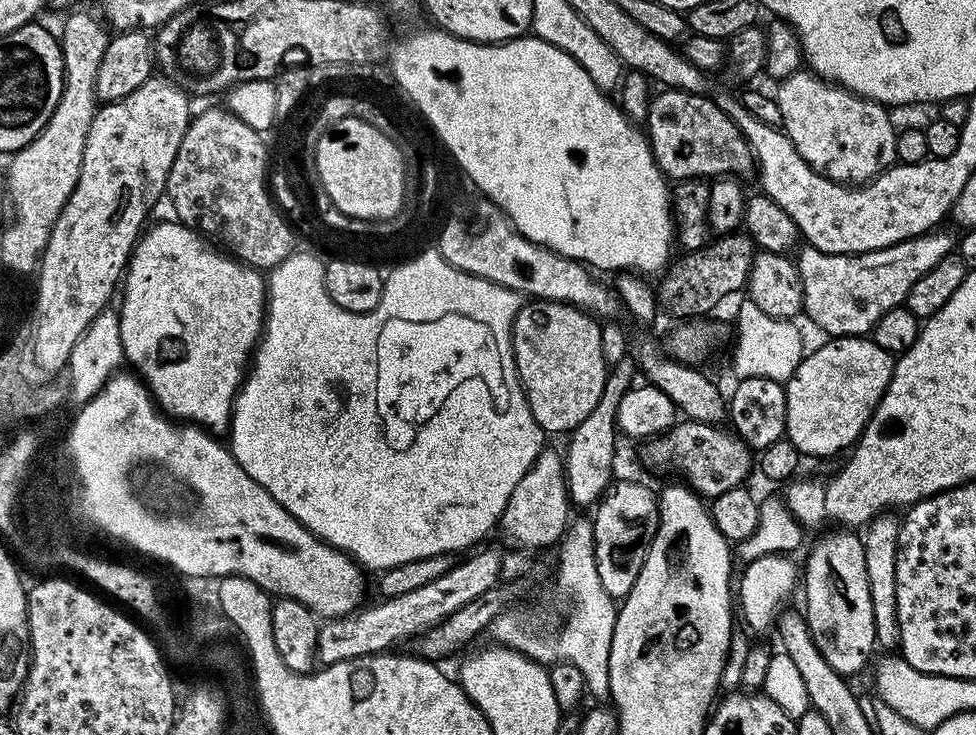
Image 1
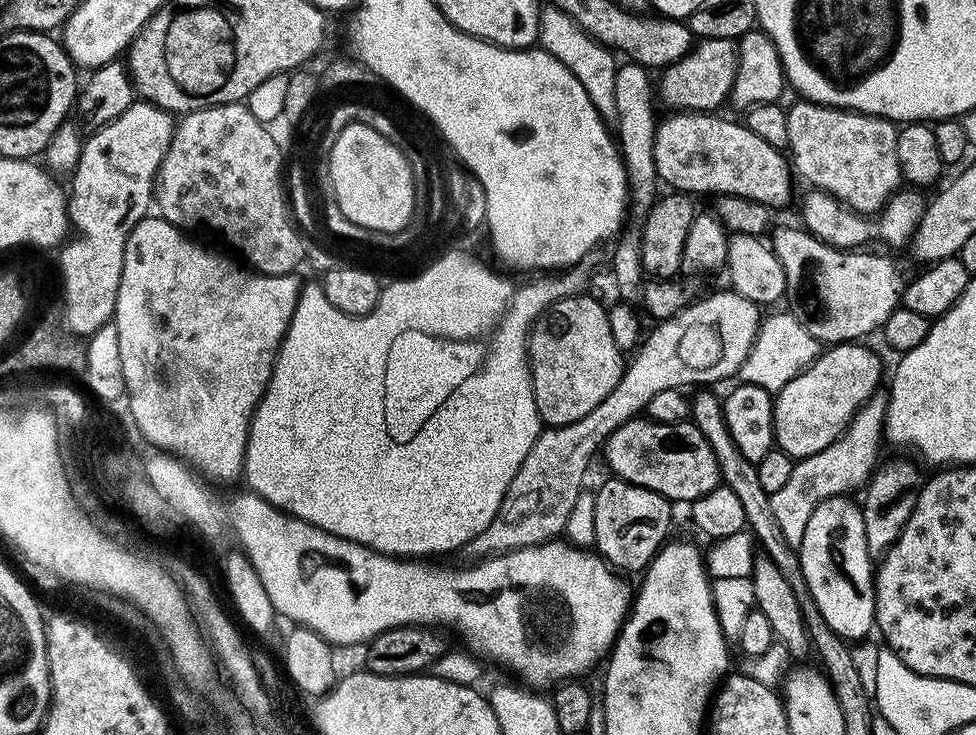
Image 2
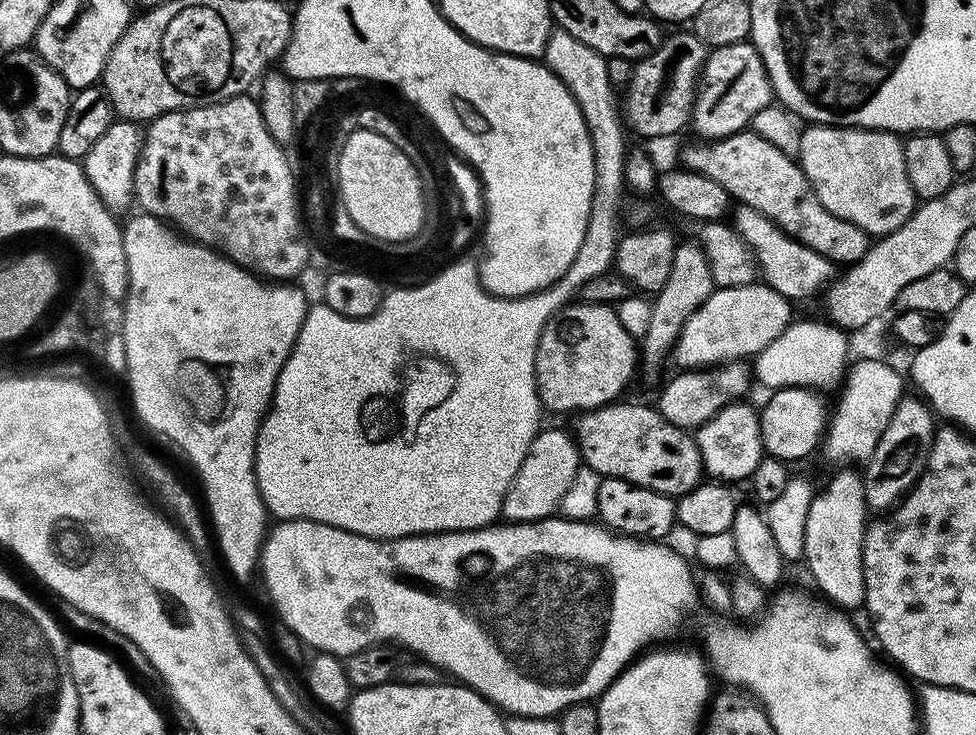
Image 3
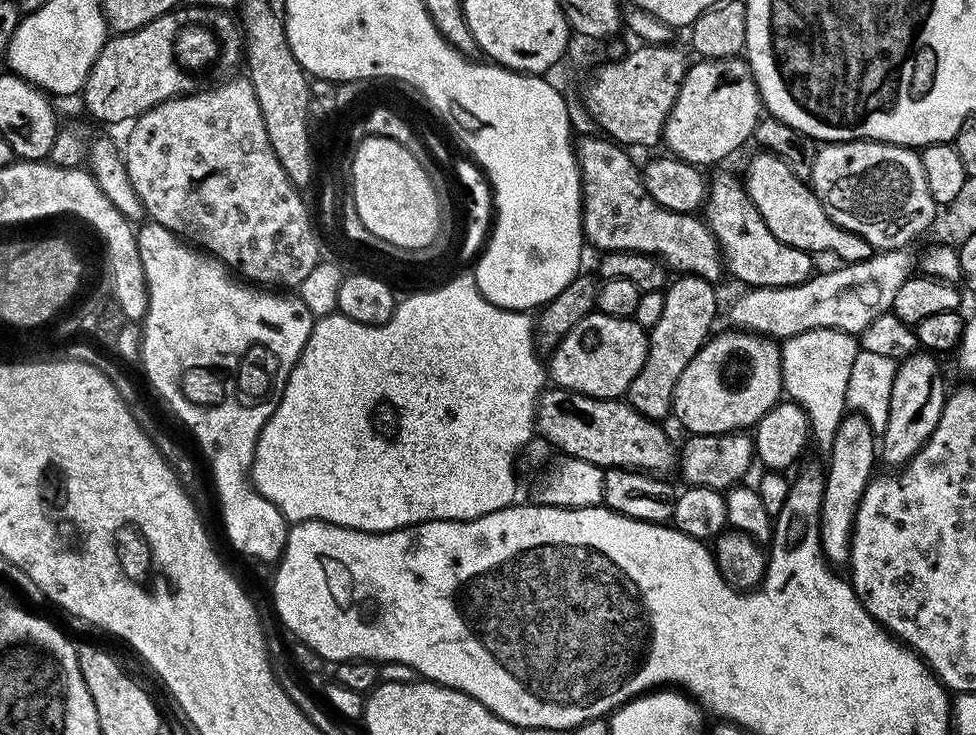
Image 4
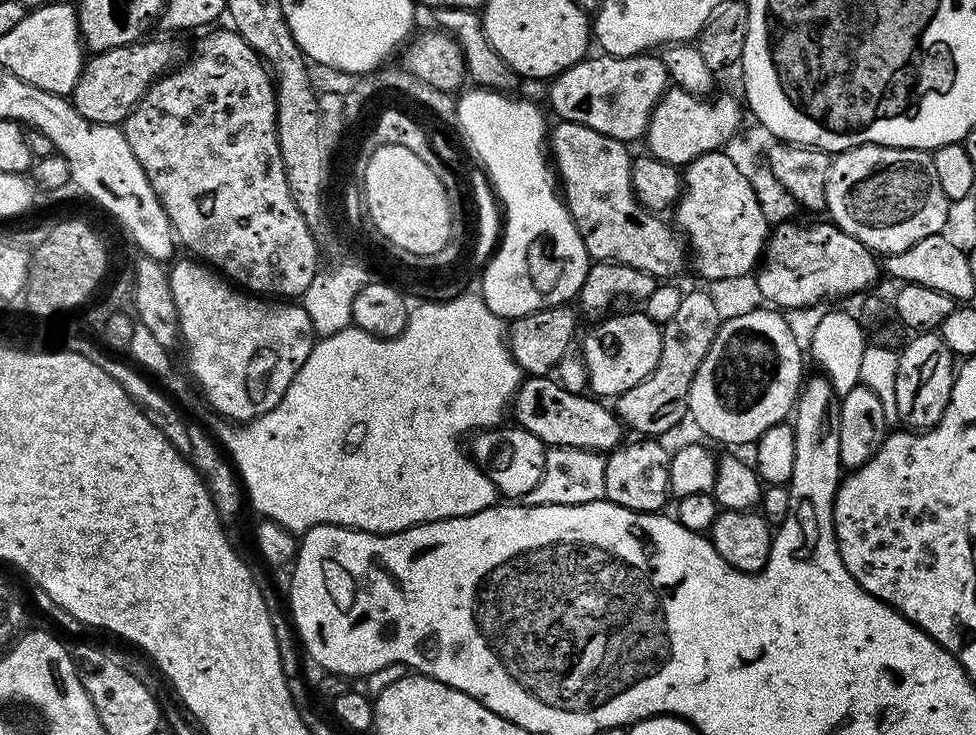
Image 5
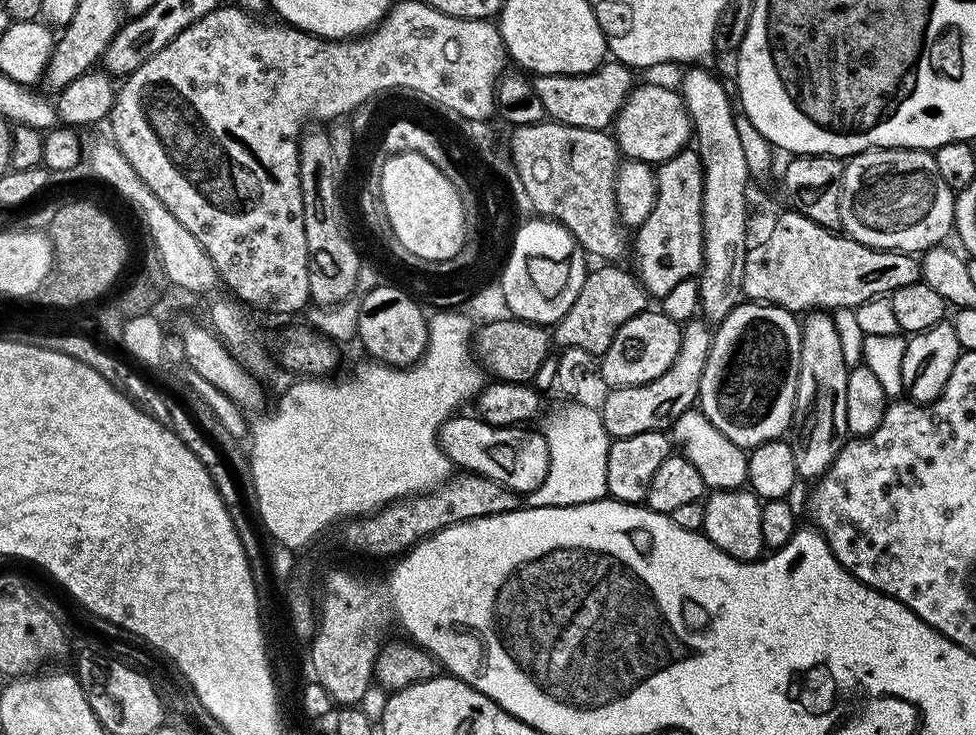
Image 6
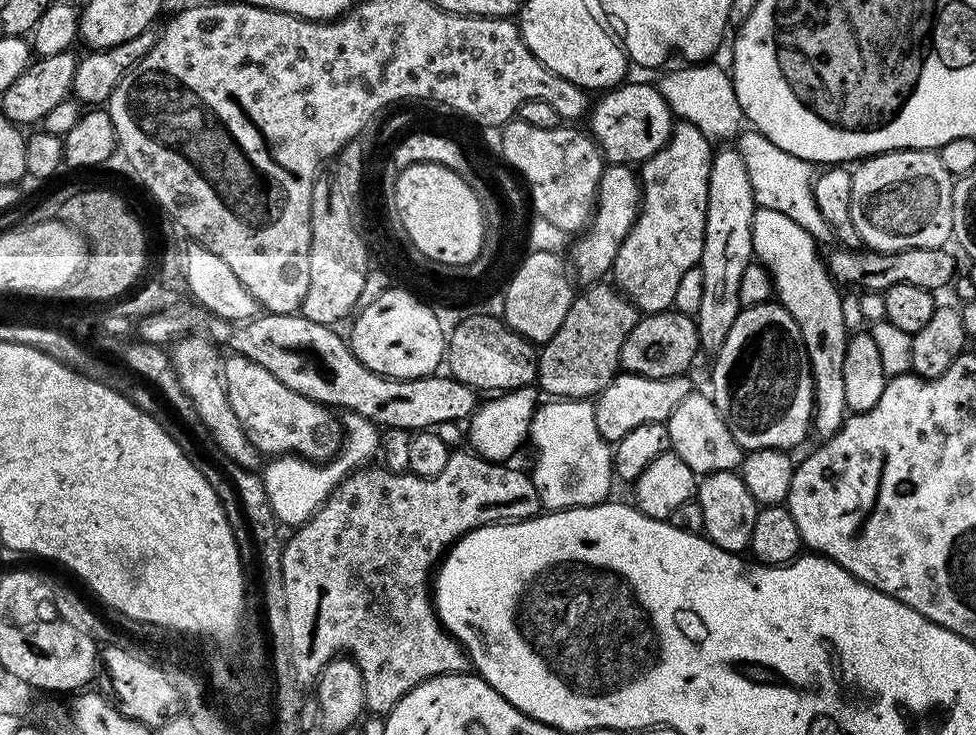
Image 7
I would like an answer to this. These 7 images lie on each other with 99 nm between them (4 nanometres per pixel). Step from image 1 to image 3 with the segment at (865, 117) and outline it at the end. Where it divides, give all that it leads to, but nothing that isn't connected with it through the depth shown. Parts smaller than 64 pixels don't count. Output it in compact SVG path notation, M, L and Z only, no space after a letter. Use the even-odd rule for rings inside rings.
M813 124L804 128L798 163L822 206L860 227L869 237L888 236L898 230L918 207L906 176L904 146L895 132Z

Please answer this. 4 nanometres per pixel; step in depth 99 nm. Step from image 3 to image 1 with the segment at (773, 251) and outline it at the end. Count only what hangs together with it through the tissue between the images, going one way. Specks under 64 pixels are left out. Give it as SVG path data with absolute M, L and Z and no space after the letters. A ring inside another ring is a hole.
M933 230L889 248L850 256L830 254L811 246L801 247L798 263L804 287L806 316L832 338L863 337L871 333L886 310L899 308L907 301L910 287L918 282L918 278L953 253L955 239L940 231Z

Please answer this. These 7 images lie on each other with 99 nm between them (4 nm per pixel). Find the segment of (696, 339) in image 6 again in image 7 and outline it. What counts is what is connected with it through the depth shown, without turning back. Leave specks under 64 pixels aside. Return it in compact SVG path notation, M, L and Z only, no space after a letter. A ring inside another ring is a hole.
M621 371L608 385L595 397L596 413L594 422L598 426L598 434L609 442L626 438L630 430L643 424L665 423L674 406L682 402L682 398L693 391L694 384L688 381L687 375L665 376L656 380L653 376L635 376L632 372Z

